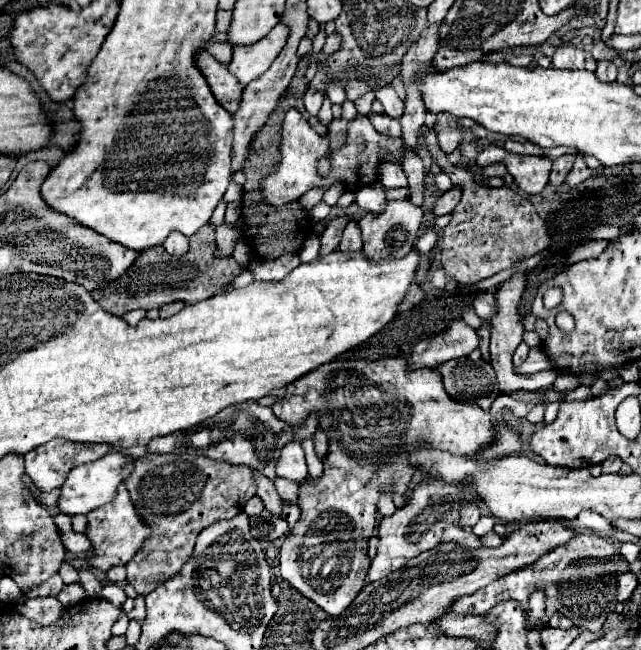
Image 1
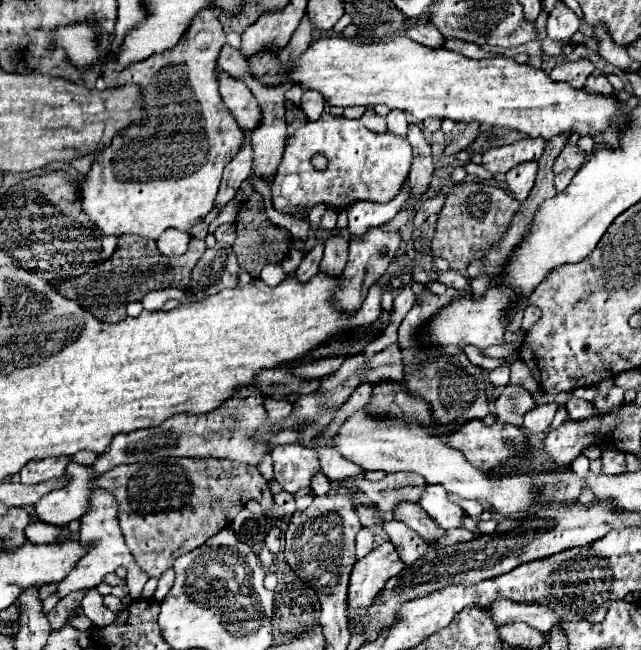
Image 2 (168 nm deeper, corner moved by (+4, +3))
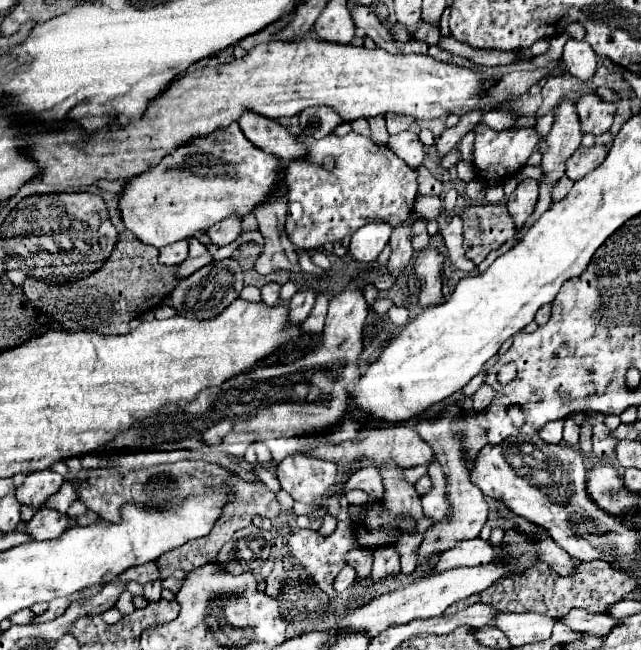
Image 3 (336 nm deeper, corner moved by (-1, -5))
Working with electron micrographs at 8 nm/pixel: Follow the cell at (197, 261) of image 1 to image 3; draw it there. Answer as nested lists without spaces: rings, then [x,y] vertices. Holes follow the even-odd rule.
[[[122,231],[116,249],[100,271],[66,285],[50,285],[28,277],[22,285],[22,291],[36,309],[52,315],[52,319],[66,329],[70,327],[102,335],[120,335],[130,331],[130,317],[136,319],[138,315],[146,313],[146,309],[150,311],[158,307],[162,297],[170,295],[176,285],[178,267],[160,265],[158,251],[154,247],[142,245],[136,237],[132,237],[130,231]]]

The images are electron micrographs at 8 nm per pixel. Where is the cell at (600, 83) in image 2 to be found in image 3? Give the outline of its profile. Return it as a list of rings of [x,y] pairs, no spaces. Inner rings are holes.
[[[588,93],[578,99],[578,115],[584,133],[602,135],[604,131],[610,129],[614,113],[616,113],[616,103],[604,101],[596,93]]]

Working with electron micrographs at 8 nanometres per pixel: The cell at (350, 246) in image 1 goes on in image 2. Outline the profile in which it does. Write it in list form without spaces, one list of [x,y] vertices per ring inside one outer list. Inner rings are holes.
[[[331,235],[325,243],[319,271],[329,277],[341,275],[341,271],[345,269],[345,263],[347,263],[347,247],[349,247],[347,239],[343,239],[341,235]]]

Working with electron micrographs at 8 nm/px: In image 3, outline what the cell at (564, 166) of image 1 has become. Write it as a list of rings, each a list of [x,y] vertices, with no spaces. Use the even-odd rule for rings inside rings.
[[[594,145],[594,147],[578,147],[574,151],[574,155],[568,159],[566,163],[566,177],[570,177],[572,181],[582,179],[584,175],[588,175],[590,171],[594,171],[606,157],[606,147],[602,145]]]

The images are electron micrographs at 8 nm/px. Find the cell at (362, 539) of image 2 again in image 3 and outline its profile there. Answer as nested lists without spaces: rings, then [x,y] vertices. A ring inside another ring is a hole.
[[[346,565],[334,580],[334,587],[337,593],[341,594],[347,590],[353,584],[355,578],[356,571],[351,566]]]

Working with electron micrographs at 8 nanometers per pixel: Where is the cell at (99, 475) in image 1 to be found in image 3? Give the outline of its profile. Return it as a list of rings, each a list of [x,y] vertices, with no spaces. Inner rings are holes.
[[[38,509],[34,517],[28,521],[28,533],[36,541],[46,541],[46,539],[56,539],[70,527],[70,517],[66,513],[54,511],[54,509]]]

